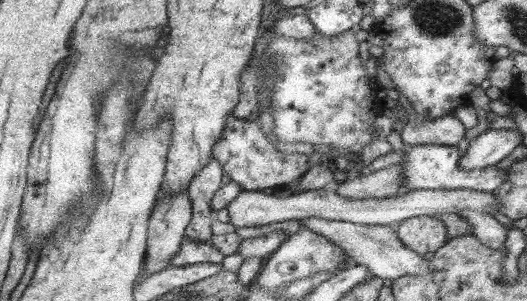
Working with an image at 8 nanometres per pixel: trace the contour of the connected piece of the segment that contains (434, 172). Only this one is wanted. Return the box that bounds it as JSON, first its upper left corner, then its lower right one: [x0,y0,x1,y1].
[401,145,507,191]

